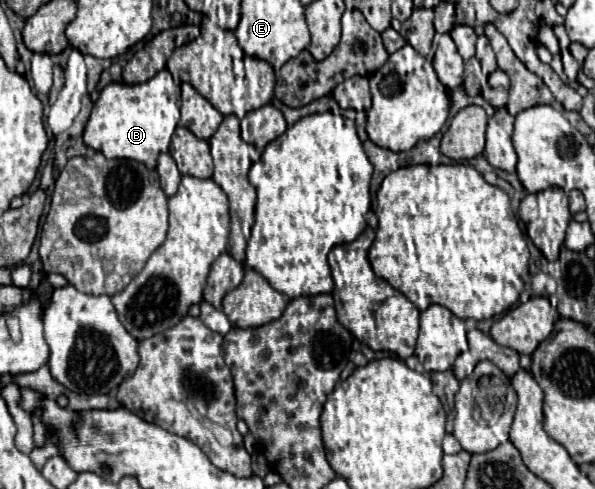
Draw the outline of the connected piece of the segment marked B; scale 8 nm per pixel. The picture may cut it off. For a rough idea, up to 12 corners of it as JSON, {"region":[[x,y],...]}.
{"region":[[168,70],[108,84],[84,144],[154,170],[180,110]]}

